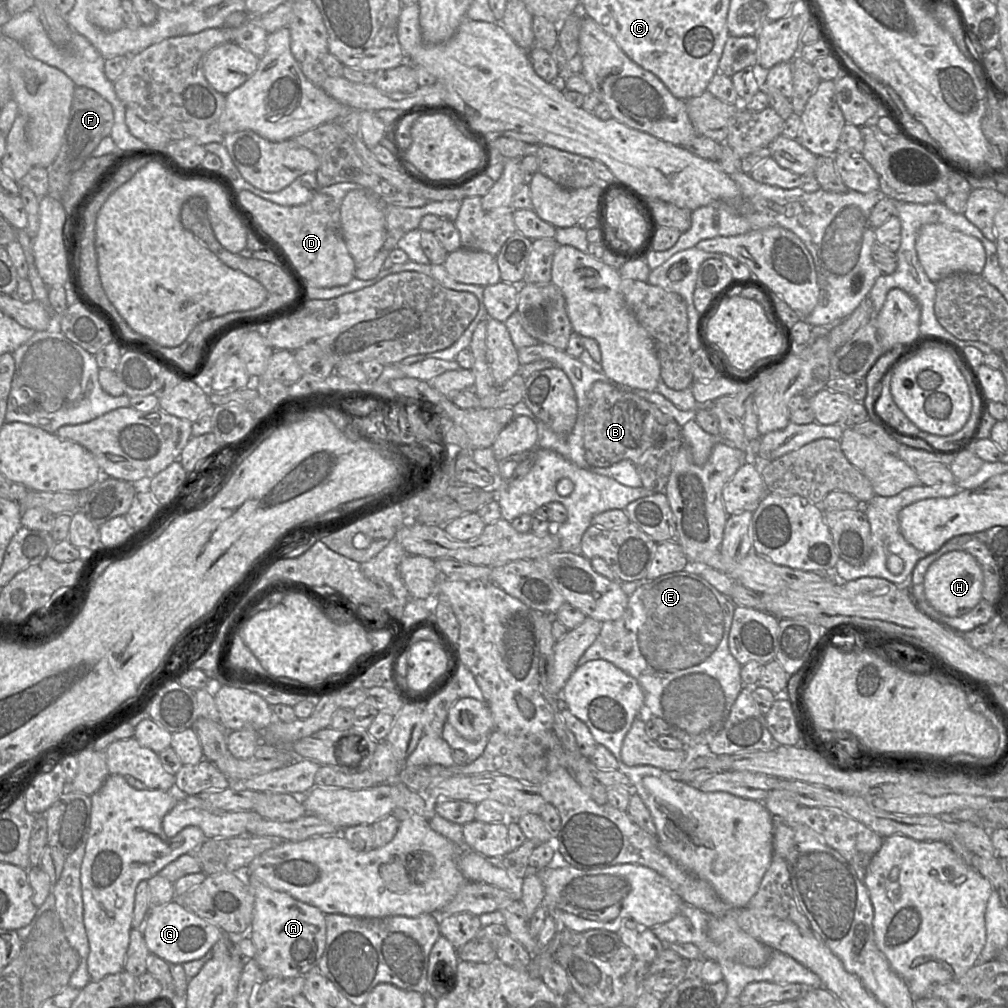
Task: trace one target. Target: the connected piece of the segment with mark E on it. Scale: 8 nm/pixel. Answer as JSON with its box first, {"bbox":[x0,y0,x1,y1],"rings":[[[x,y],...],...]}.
{"bbox":[578,570,744,745],"rings":[[[685,570],[654,580],[623,582],[620,586],[628,595],[625,612],[616,620],[602,623],[599,635],[581,656],[578,665],[596,659],[611,662],[639,683],[644,692],[648,716],[664,719],[671,727],[693,737],[693,742],[698,745],[709,744],[723,728],[731,707],[744,687],[740,677],[742,666],[728,647],[735,604],[702,576]]]}

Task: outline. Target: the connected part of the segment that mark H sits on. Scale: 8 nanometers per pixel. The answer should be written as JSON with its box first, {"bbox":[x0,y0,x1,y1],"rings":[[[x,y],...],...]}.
{"bbox":[924,550,984,617],"rings":[[[962,550],[950,551],[934,561],[924,577],[924,596],[939,613],[959,617],[972,610],[981,600],[984,587],[983,571],[976,559]]]}

